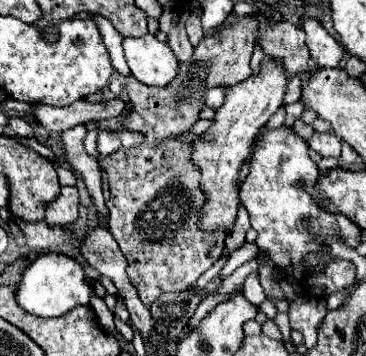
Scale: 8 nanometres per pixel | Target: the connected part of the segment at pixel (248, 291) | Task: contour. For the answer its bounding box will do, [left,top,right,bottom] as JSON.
[243,274,265,306]

